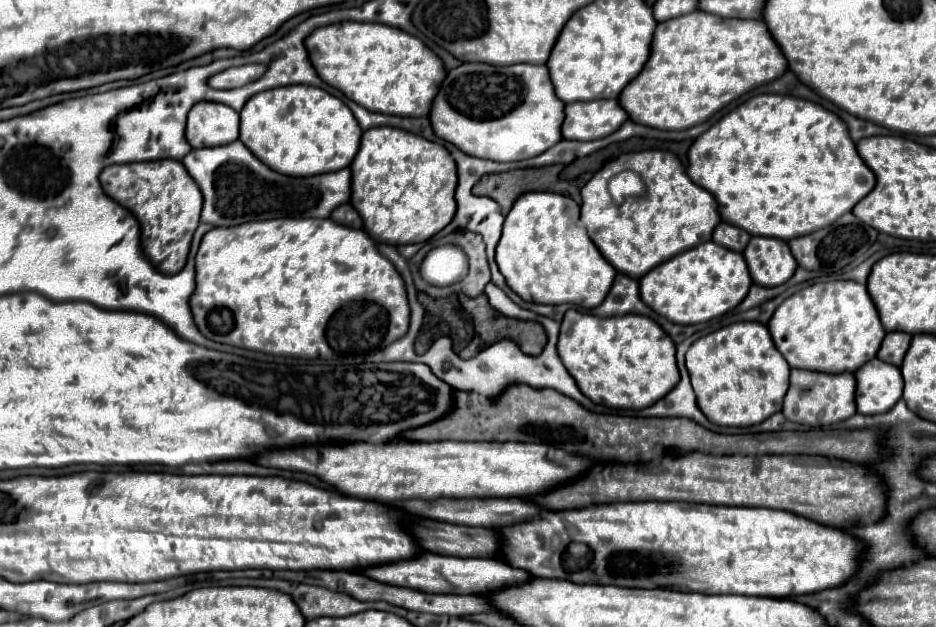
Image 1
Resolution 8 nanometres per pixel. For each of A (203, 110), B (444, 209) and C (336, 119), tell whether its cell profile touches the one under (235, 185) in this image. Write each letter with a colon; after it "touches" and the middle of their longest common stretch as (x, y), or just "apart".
A: touches (215, 145)
B: touches (350, 183)
C: touches (281, 172)

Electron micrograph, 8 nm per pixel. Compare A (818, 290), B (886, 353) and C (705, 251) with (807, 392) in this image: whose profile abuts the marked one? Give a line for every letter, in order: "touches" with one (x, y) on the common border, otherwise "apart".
A: touches (821, 371)
B: apart
C: apart

